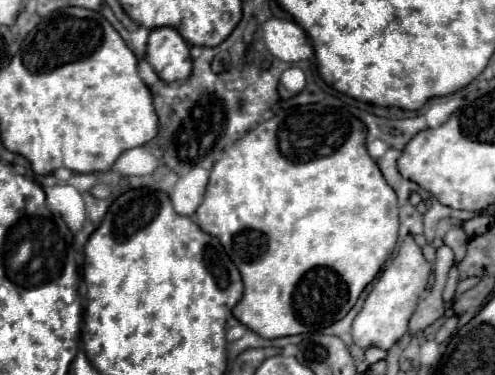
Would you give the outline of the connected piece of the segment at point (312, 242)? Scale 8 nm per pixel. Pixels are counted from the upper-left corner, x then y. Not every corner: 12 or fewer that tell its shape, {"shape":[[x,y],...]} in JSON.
{"shape":[[347,109],[279,111],[195,223],[265,339],[343,319],[397,195]]}

